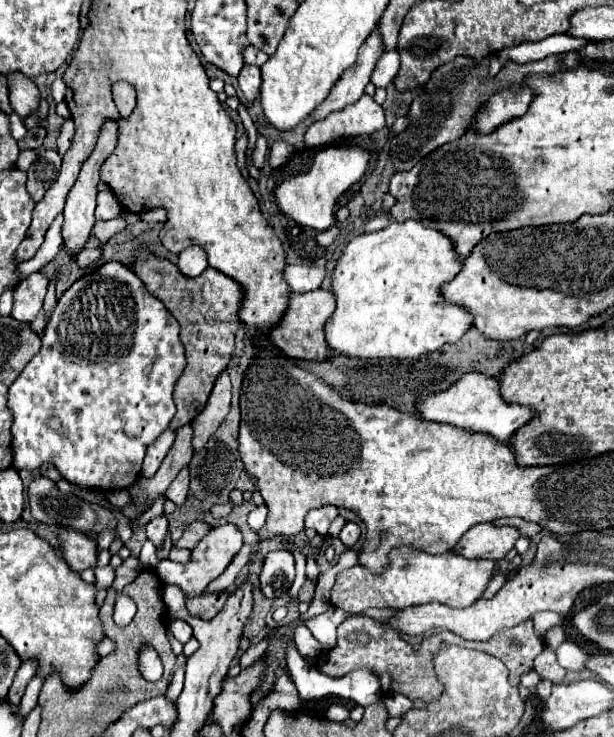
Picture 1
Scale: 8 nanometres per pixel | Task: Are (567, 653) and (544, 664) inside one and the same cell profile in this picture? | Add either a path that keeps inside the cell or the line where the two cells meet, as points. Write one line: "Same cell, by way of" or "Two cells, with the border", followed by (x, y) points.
Two cells, with the border (555, 650), (558, 662), (568, 672)

